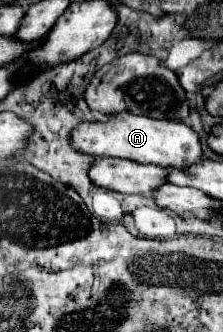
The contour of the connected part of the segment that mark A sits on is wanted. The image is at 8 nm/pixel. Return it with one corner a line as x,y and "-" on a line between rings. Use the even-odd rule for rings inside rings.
116,113
116,117
108,117
106,121
80,123
76,125
76,133
72,133
72,141
76,141
76,149
80,149
80,153
92,153
92,157
122,157
160,167
184,169
202,159
198,133
194,133
188,125
130,113

